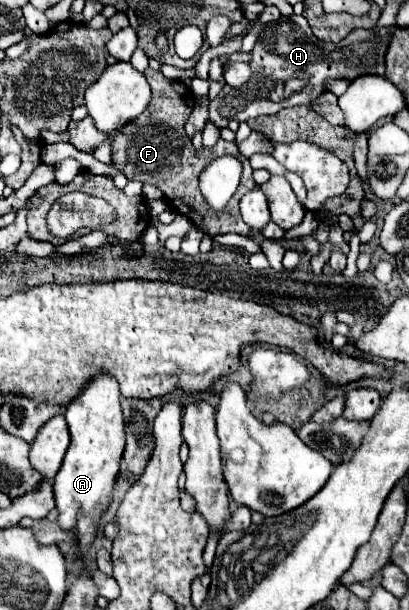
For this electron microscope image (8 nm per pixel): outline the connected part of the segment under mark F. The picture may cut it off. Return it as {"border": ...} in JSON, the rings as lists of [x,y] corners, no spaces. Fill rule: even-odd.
{"border":[[[148,68],[144,74],[148,78],[148,84],[152,86],[152,100],[150,100],[148,108],[136,120],[132,120],[120,132],[116,132],[114,142],[112,142],[112,164],[116,168],[120,168],[128,176],[128,180],[140,180],[140,182],[150,182],[150,184],[158,186],[164,192],[168,206],[172,206],[172,210],[176,210],[178,214],[188,216],[208,236],[214,238],[214,236],[226,234],[226,232],[250,236],[252,228],[242,220],[240,210],[238,210],[238,200],[242,198],[242,194],[256,186],[253,169],[250,168],[248,158],[240,156],[240,150],[234,142],[224,142],[222,138],[216,142],[216,146],[200,148],[196,152],[188,134],[184,132],[184,124],[194,108],[192,90],[186,88],[182,82],[168,80],[162,72],[156,72],[152,68]],[[170,130],[180,130],[182,136],[176,134],[176,138],[174,138],[170,134]],[[156,132],[164,132],[164,134],[156,134]],[[224,154],[238,156],[244,164],[244,172],[242,172],[242,180],[240,180],[240,186],[234,194],[234,198],[226,206],[226,212],[218,214],[202,200],[202,194],[198,190],[198,174],[202,172],[204,164],[208,164],[210,158],[218,158]]]}

